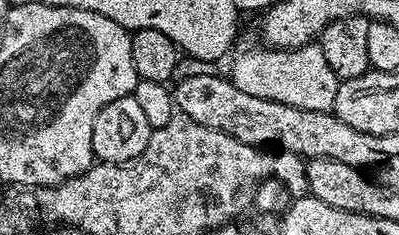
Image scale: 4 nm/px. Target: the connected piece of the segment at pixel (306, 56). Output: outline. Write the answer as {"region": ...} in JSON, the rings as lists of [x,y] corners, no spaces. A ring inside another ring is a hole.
{"region":[[[320,43],[305,44],[302,48],[249,48],[234,55],[231,79],[239,90],[251,94],[251,98],[267,98],[271,102],[283,102],[299,110],[333,112],[333,103],[339,81],[337,69],[327,66]]]}

